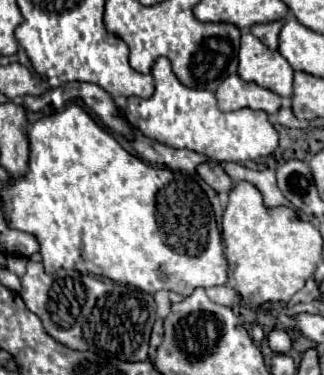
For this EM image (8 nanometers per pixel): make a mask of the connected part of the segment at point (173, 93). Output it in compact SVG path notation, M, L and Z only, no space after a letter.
M159 57L151 71L155 79L155 93L151 99L129 97L125 107L127 121L137 127L145 137L159 141L175 149L191 149L207 155L213 161L253 161L257 157L267 157L277 149L279 135L269 123L267 113L255 109L239 109L223 113L217 107L217 99L211 91L189 89L179 83L171 71L167 57Z

